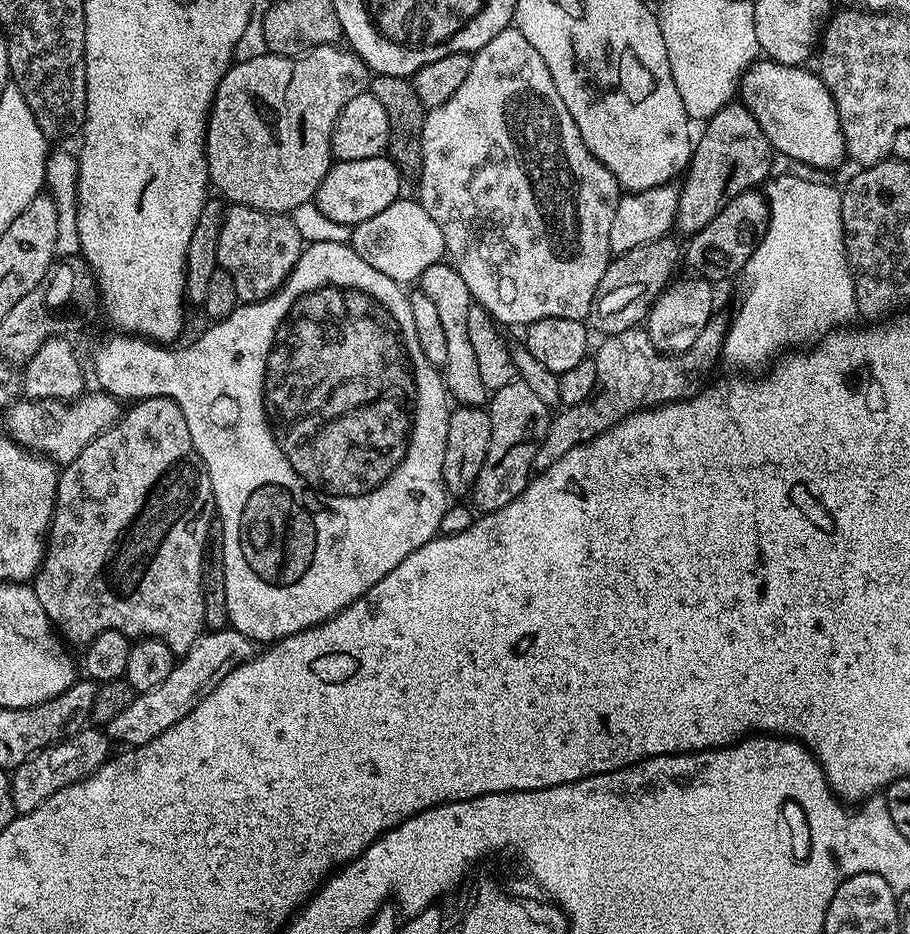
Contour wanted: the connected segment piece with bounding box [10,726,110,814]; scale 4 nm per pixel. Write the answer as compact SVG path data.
M86 726L75 736L61 740L58 744L52 744L49 748L43 748L26 762L11 769L12 797L17 813L23 814L30 810L38 810L38 806L42 806L46 798L58 794L58 790L79 780L85 780L90 774L94 774L110 759L108 744L110 745L109 737L99 727Z

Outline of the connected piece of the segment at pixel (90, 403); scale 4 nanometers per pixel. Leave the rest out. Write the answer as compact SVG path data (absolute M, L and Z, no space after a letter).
M103 390L95 391L77 396L71 402L21 398L3 413L3 431L22 447L48 457L57 465L66 465L74 458L78 458L78 454L82 454L82 450L89 442L112 427L122 415L121 401Z

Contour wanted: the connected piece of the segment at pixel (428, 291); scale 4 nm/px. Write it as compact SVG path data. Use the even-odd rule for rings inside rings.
M448 262L431 264L426 266L426 270L422 270L418 288L426 294L426 298L434 301L434 307L438 310L446 334L446 358L448 360L444 363L442 375L449 397L460 406L483 405L489 399L490 390L482 382L478 371L478 361L476 361L474 349L470 343L469 315L474 307L474 301L470 290L466 290L466 282L462 282L462 274L458 274L458 270Z

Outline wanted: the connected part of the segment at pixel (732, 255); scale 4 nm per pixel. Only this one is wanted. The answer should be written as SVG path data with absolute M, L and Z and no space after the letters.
M749 190L738 194L702 230L698 230L696 235L687 241L683 249L682 256L693 268L693 273L699 274L709 282L724 280L727 276L743 273L746 262L754 254L754 250L759 246L760 240L768 229L768 198L763 191Z

